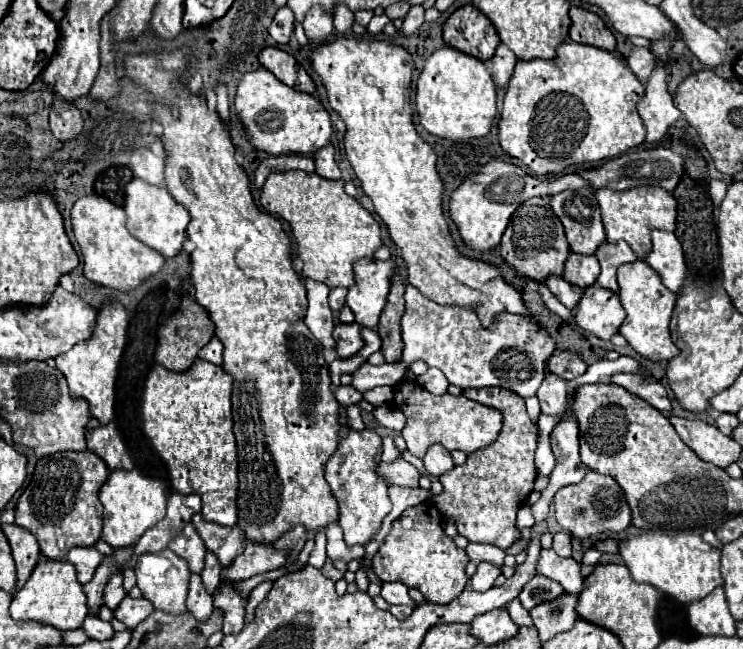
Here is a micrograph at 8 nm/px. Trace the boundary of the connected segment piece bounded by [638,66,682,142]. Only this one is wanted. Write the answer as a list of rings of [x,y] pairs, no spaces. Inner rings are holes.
[[[656,66],[646,82],[646,96],[638,104],[640,116],[644,118],[644,126],[648,132],[646,134],[648,142],[660,140],[666,134],[668,126],[682,116],[682,112],[672,102],[666,82],[668,74],[660,66]]]

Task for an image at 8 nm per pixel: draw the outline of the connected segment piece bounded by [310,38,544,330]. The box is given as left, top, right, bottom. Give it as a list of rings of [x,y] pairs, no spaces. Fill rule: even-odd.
[[[338,38],[312,50],[310,60],[326,86],[332,110],[346,124],[348,162],[388,226],[390,238],[406,262],[408,282],[442,306],[472,308],[484,328],[490,328],[500,312],[508,312],[524,316],[544,330],[530,314],[522,292],[504,280],[500,268],[462,256],[450,236],[442,212],[444,180],[436,168],[436,152],[418,136],[412,122],[410,54],[402,46],[382,40]]]

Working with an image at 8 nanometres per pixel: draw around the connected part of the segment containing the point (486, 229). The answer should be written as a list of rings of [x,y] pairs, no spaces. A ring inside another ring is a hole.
[[[492,160],[486,166],[482,166],[480,172],[464,180],[452,194],[450,198],[450,214],[452,220],[458,224],[458,230],[468,246],[474,250],[486,252],[490,248],[496,248],[500,244],[500,238],[508,226],[510,216],[514,210],[534,198],[534,196],[554,196],[556,192],[568,190],[568,188],[584,188],[588,186],[580,176],[576,174],[558,174],[558,176],[532,176],[526,174],[524,168],[512,164],[512,162],[502,162],[502,160]]]

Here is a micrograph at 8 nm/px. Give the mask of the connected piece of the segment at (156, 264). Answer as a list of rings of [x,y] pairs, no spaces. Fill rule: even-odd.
[[[82,196],[72,208],[72,230],[76,242],[80,244],[82,258],[84,258],[84,276],[96,284],[112,286],[118,290],[132,290],[142,284],[148,276],[156,274],[162,264],[164,256],[154,248],[142,244],[134,238],[126,228],[126,212],[122,206],[116,206],[104,196]]]

